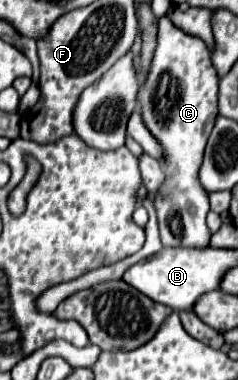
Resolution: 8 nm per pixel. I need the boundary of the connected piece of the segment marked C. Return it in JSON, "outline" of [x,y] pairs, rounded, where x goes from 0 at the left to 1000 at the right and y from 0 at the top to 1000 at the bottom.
{"outline":[[[668,45],[668,108],[618,213],[584,234],[584,271],[609,329],[676,371],[693,392],[693,487],[651,518],[668,608],[685,650],[853,655],[887,639],[887,608],[861,587],[878,555],[878,513],[845,492],[828,450],[853,424],[870,361],[912,318],[912,234],[920,203],[895,182],[887,139],[853,103],[735,71],[710,45]]]}

